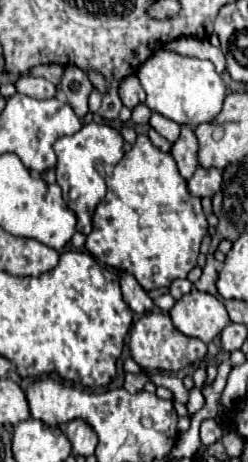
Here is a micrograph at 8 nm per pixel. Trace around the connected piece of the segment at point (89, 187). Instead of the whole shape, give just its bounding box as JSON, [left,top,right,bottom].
[53,122,125,236]

